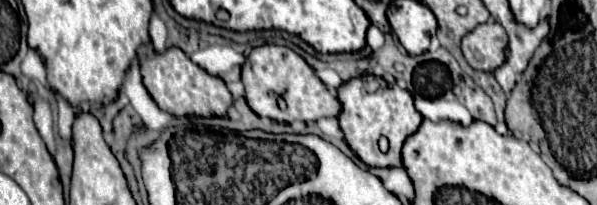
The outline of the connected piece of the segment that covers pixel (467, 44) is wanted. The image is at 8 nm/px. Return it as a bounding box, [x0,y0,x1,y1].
[461,21,507,73]

